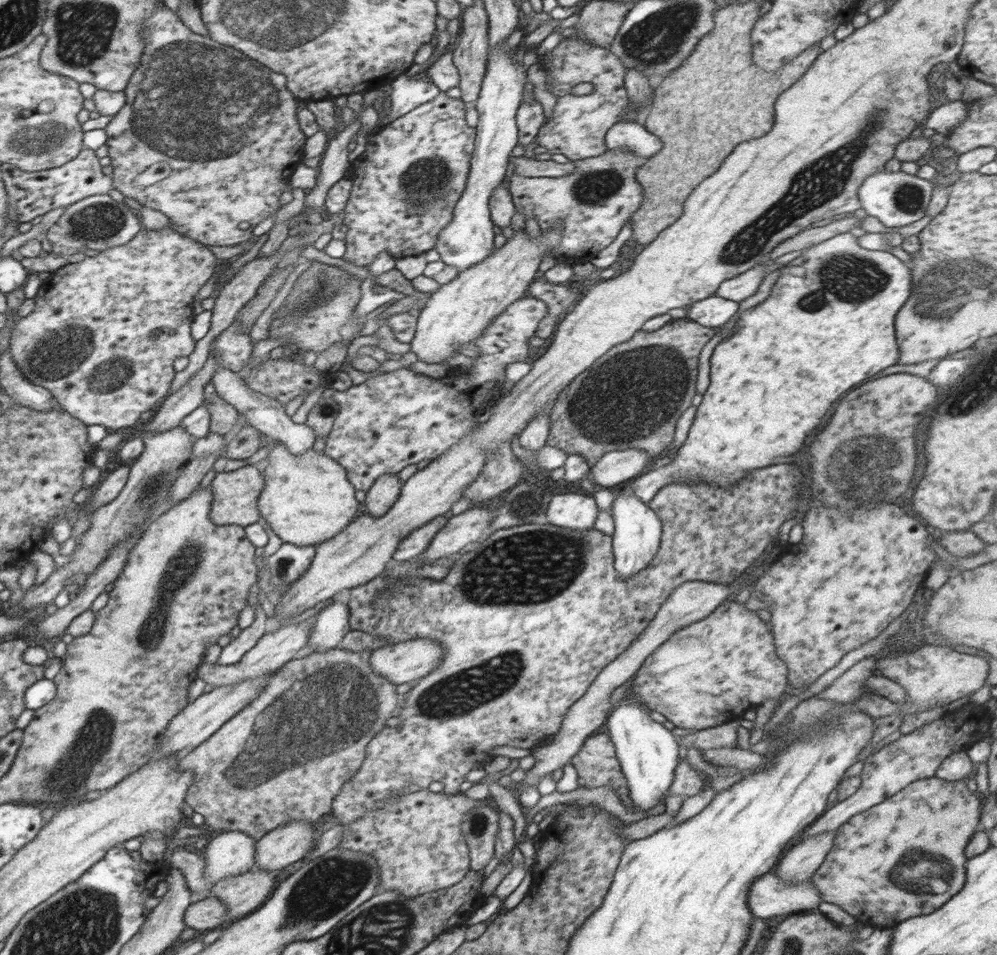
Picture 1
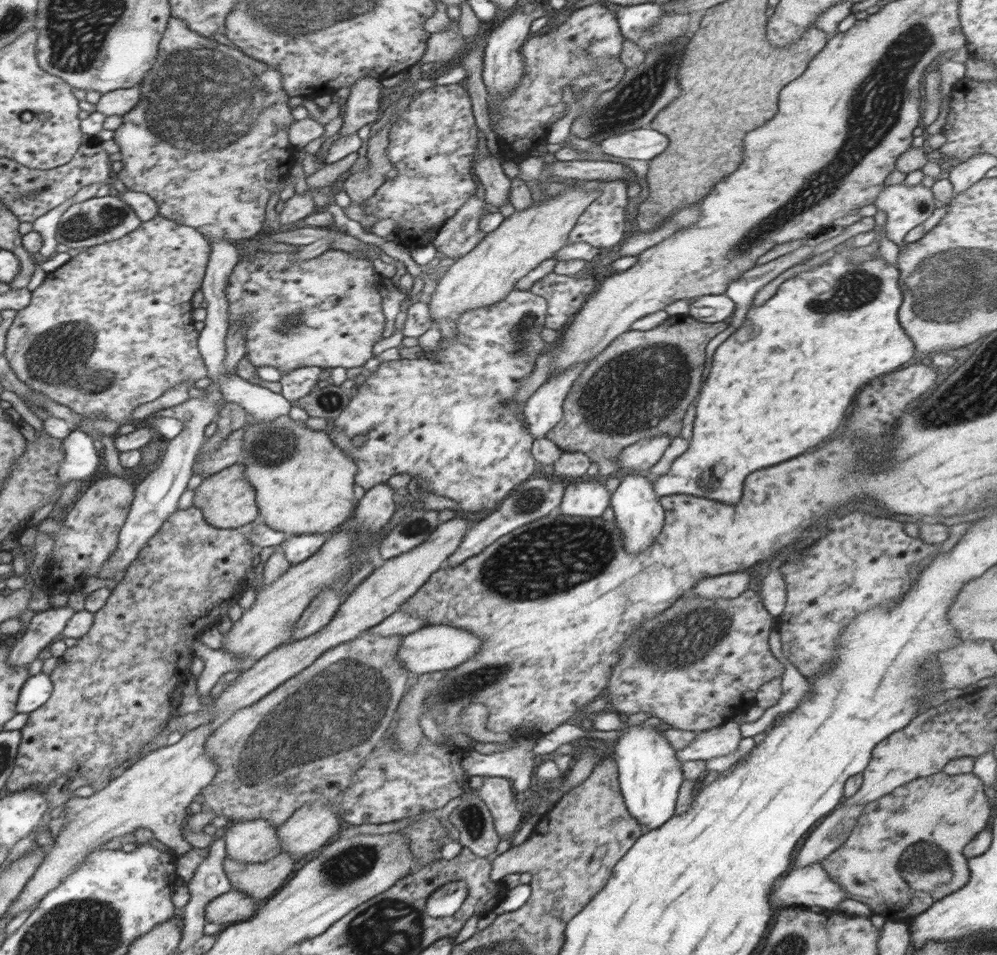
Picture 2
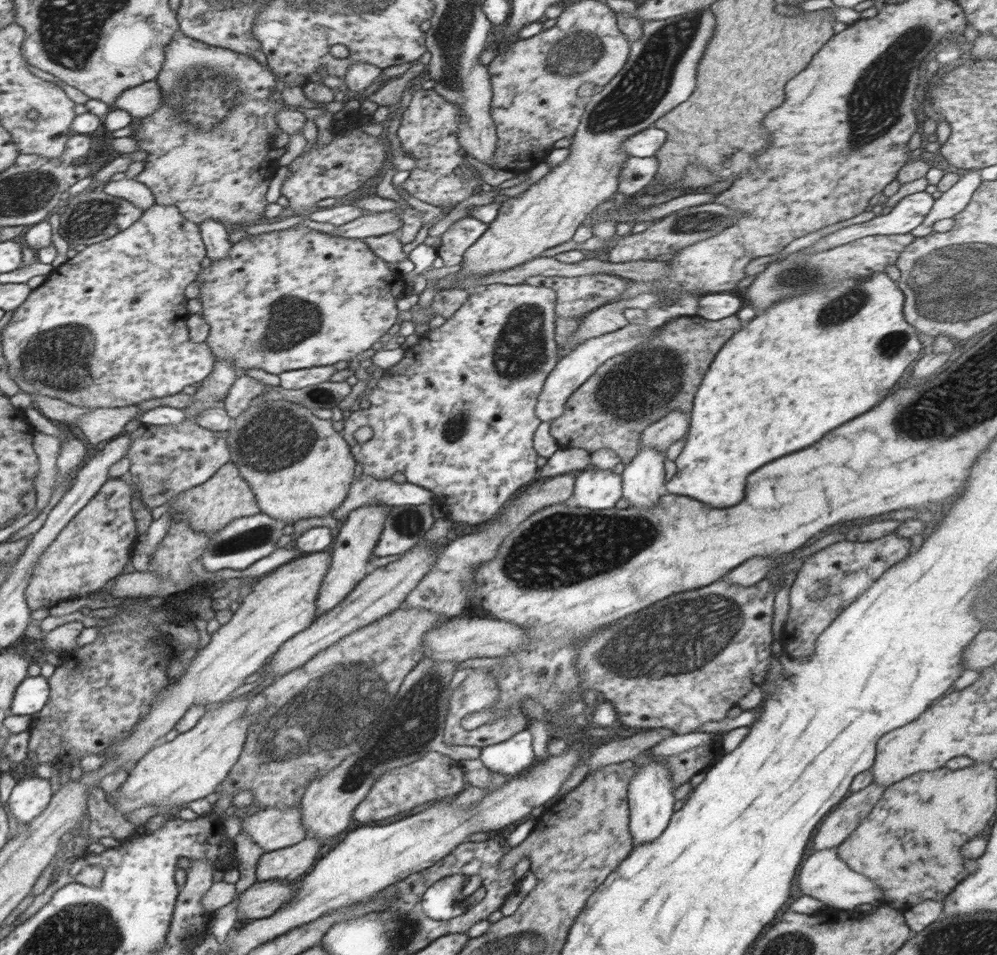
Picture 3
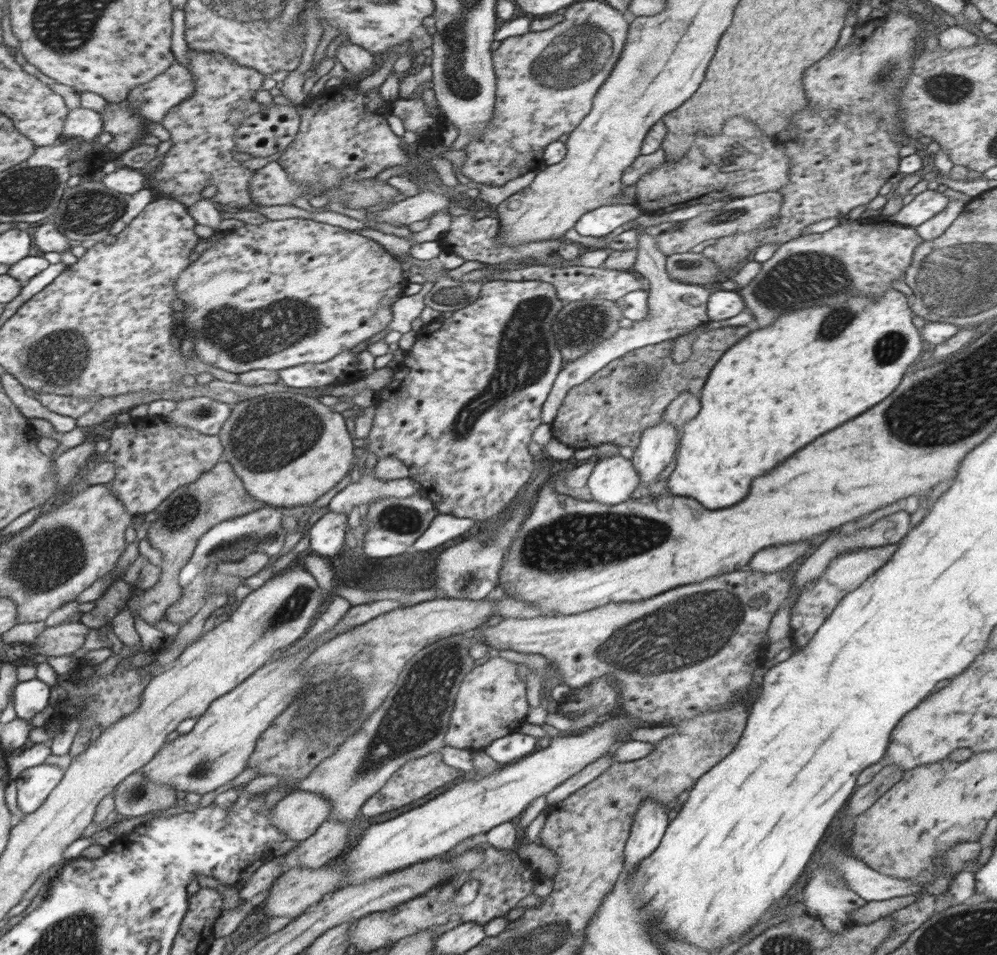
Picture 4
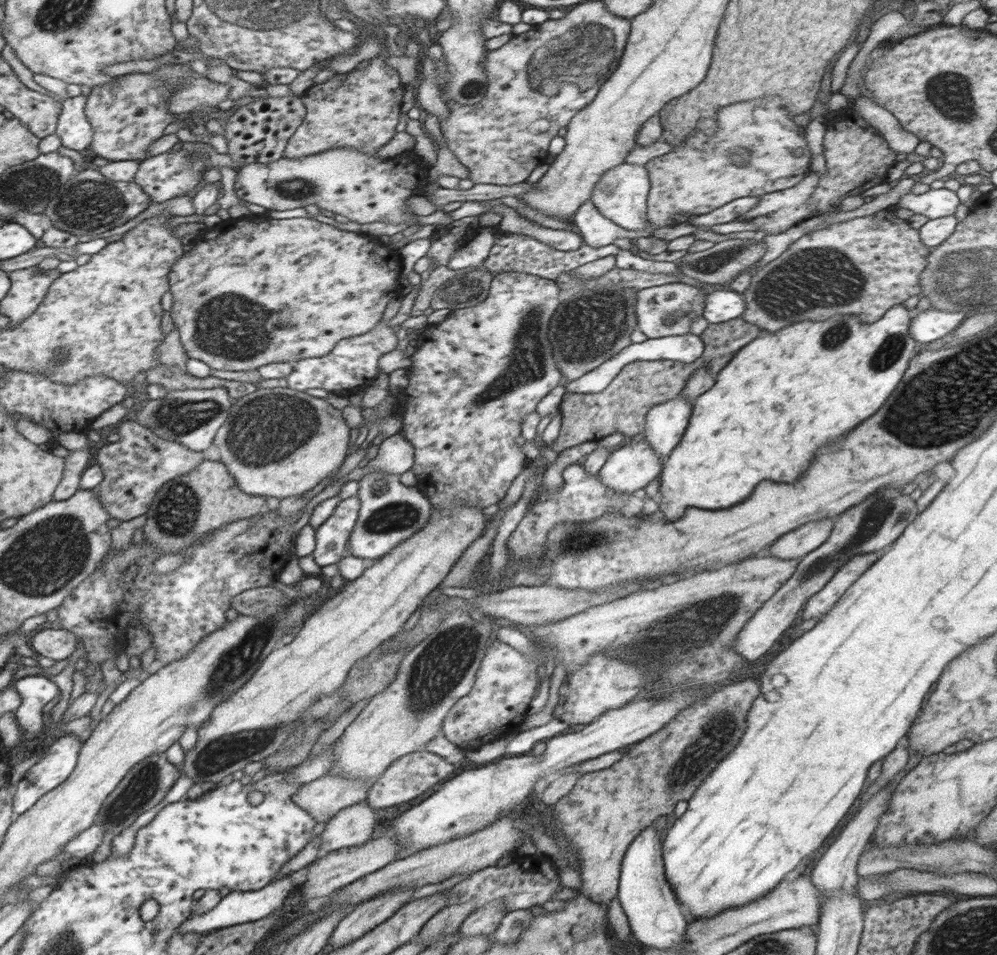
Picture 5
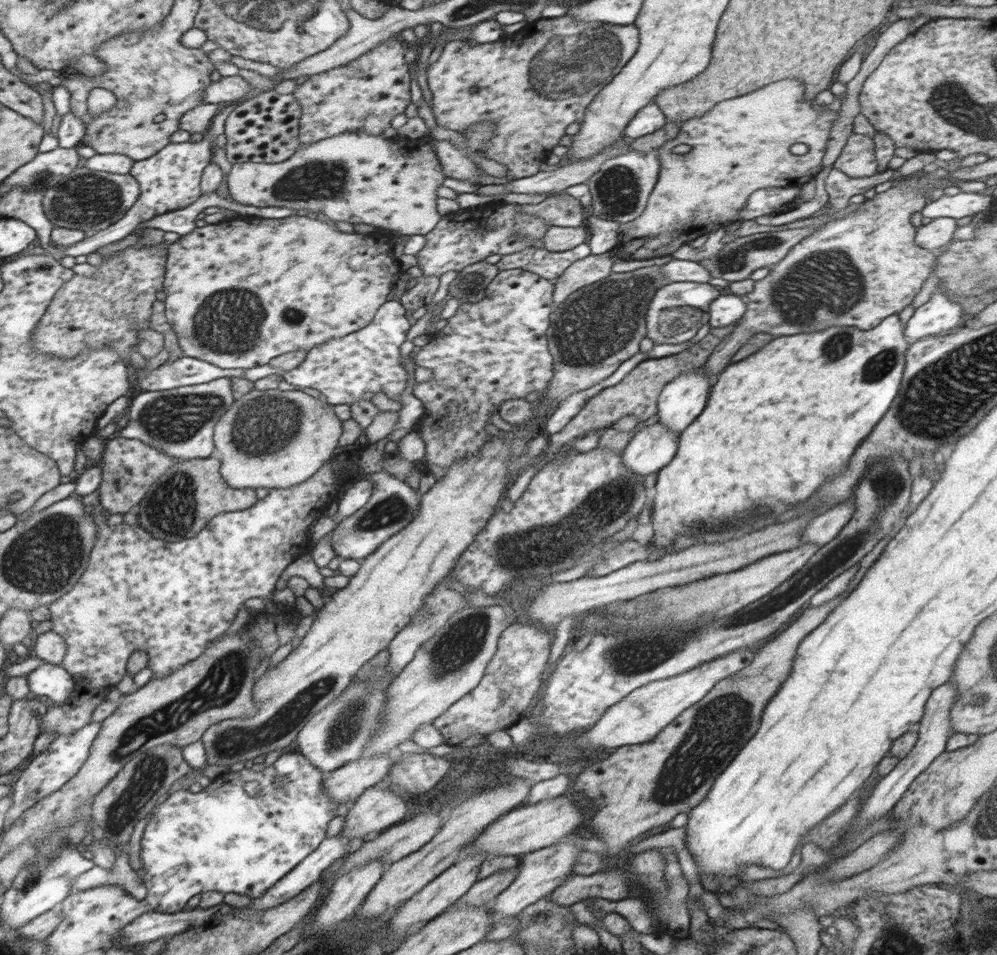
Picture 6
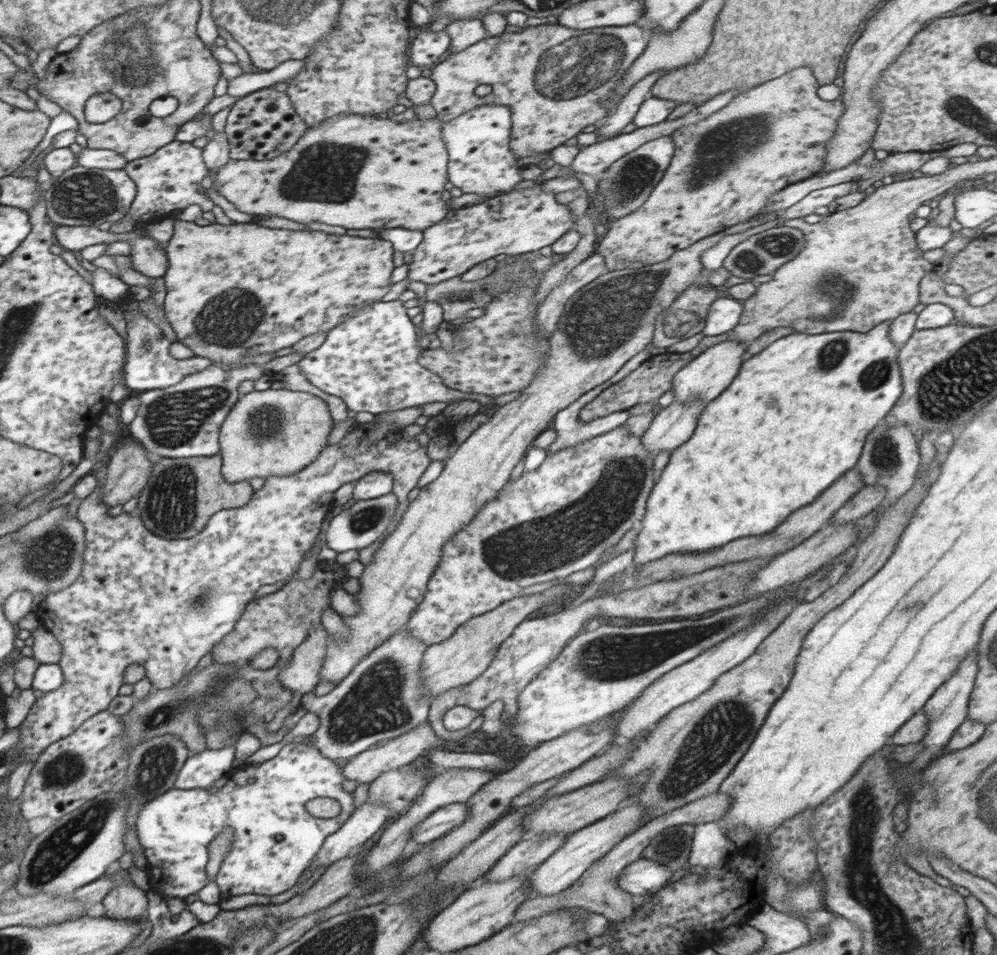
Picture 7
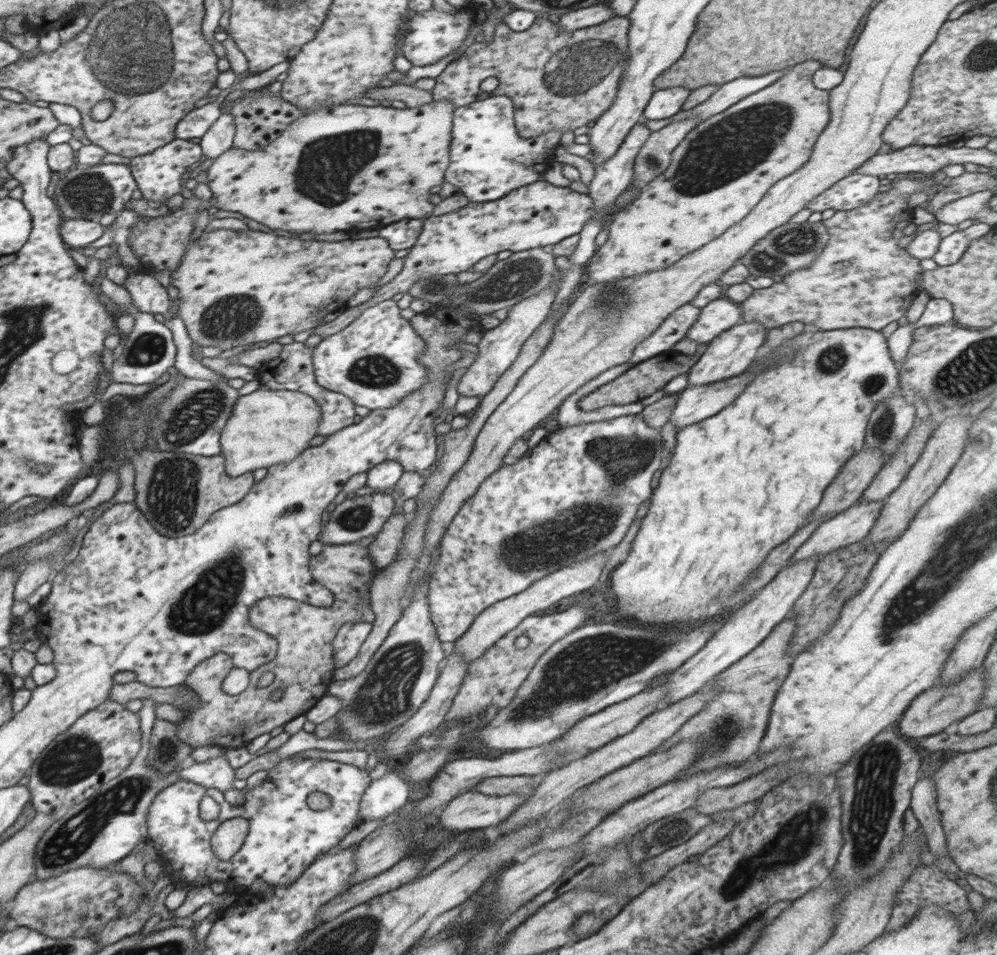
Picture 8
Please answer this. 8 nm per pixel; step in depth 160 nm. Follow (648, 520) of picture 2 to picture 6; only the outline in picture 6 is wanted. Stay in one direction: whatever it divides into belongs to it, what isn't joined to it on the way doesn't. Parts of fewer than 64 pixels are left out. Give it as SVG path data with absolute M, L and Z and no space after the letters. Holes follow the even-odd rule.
M703 367L671 380L658 400L658 422L681 435L706 408L713 384L714 378L707 376Z

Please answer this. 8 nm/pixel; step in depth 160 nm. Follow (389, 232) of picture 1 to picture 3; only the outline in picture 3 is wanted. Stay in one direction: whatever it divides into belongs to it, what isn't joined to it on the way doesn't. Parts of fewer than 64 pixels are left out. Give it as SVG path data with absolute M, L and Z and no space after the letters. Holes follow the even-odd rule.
M422 88L413 94L408 108L401 114L396 134L404 154L416 161L416 168L410 171L409 177L397 190L439 207L454 207L479 192L481 180L476 175L473 164L458 154L461 147L457 139L459 122L461 116L457 104L446 100L434 89Z

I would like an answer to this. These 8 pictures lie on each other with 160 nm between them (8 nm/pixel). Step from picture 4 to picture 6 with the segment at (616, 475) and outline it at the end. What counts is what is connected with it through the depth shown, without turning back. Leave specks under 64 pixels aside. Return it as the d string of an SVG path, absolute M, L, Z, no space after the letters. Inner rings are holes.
M662 423L636 432L622 451L622 465L632 473L646 477L658 473L676 455L680 435L668 431Z

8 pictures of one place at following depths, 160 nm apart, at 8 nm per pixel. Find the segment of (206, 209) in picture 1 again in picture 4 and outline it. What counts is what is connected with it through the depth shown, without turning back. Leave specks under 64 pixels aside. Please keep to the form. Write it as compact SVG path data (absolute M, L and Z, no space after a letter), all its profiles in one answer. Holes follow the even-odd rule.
M190 49L188 60L190 62L185 68L192 73L195 94L166 113L160 121L170 132L172 146L164 154L161 163L149 173L147 184L185 207L202 200L202 191L208 186L216 186L216 194L211 198L214 204L232 208L248 206L252 203L249 184L255 171L234 160L238 147L235 146L233 135L243 120L265 110L265 105L254 100L254 94L262 89L266 76L220 54Z

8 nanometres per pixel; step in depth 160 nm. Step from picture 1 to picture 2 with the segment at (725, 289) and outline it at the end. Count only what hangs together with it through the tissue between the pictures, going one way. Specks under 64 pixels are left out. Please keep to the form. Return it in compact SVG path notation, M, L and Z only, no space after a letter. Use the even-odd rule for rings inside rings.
M803 245L802 248L781 256L780 258L771 260L763 265L754 265L754 268L744 272L739 279L733 280L729 283L725 294L728 295L735 302L735 313L730 318L729 326L720 332L708 342L706 345L706 360L704 363L704 376L702 376L701 387L710 373L712 367L713 355L718 346L724 342L731 334L740 328L746 320L745 316L754 300L756 293L764 288L768 282L774 280L780 273L788 270L788 268L798 264L804 260L808 254L812 254L814 247Z

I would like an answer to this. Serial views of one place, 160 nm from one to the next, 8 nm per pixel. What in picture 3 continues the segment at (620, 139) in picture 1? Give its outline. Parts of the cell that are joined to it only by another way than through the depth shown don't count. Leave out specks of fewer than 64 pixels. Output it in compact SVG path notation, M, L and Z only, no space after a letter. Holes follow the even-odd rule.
M650 126L629 136L621 144L621 149L630 157L648 158L656 152L667 140L667 132L661 128Z

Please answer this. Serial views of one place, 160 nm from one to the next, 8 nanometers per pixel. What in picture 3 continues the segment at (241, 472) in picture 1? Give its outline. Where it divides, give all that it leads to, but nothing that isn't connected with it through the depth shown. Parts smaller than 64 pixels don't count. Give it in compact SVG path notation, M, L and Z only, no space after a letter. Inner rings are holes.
M234 462L222 466L207 482L180 493L168 510L172 515L173 524L178 521L188 521L192 530L209 535L218 533L237 518L254 516L260 512L250 485L240 476Z

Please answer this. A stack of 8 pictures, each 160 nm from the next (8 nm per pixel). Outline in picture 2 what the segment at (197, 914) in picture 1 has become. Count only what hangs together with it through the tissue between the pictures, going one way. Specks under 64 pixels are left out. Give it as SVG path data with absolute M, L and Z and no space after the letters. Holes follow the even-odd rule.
M229 891L217 896L205 908L207 923L232 924L252 918L263 902L240 891Z

